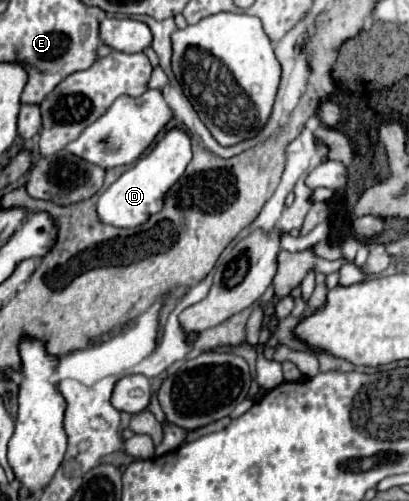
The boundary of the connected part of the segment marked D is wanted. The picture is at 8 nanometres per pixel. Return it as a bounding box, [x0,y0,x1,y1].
[97,128,191,228]

